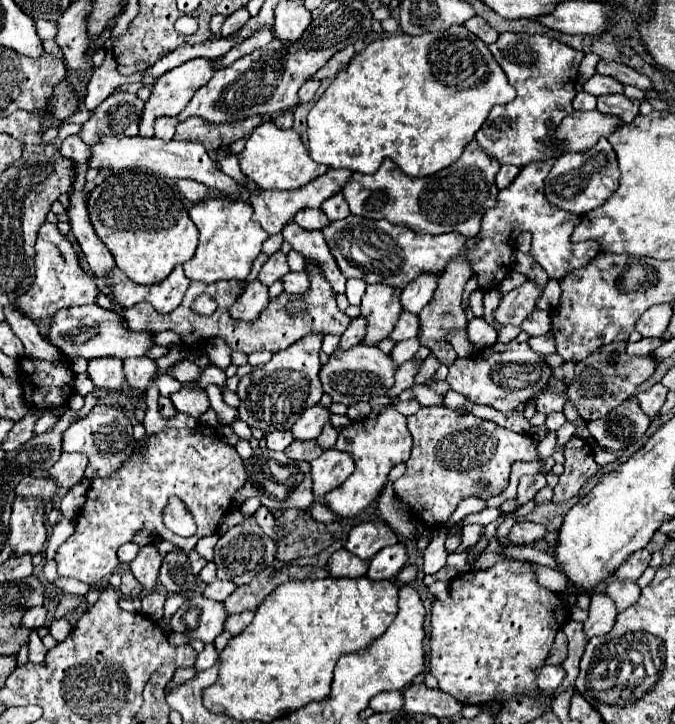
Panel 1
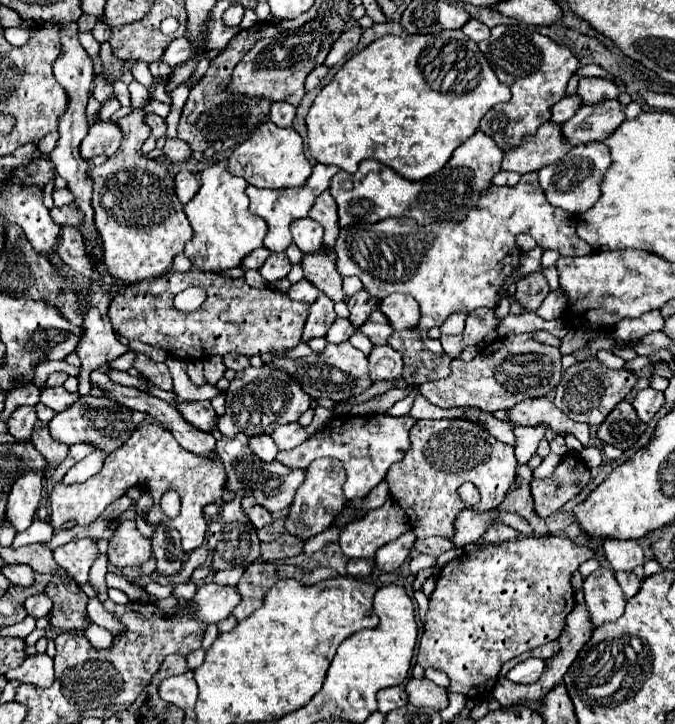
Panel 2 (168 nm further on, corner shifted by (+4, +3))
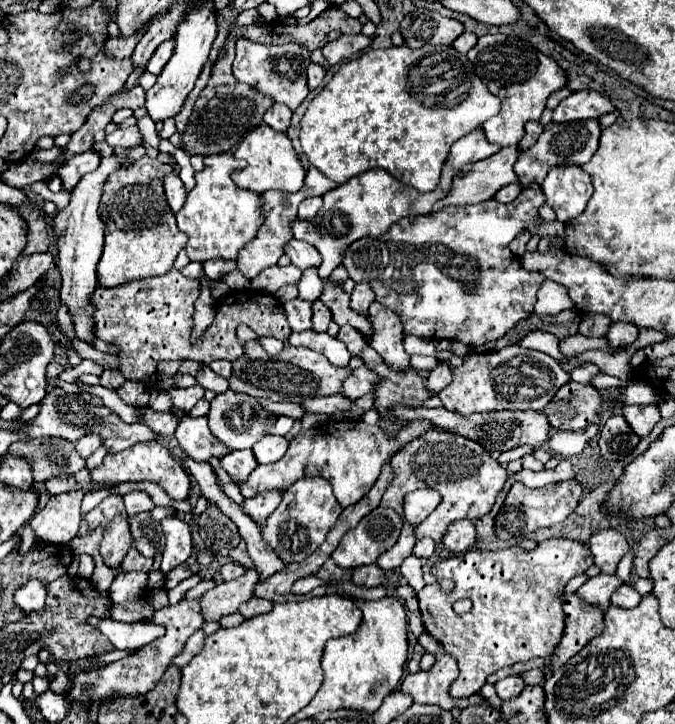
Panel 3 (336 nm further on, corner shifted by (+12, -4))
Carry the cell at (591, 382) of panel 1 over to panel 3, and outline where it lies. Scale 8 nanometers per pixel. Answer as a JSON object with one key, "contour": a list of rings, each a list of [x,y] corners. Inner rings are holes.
{"contour":[[[568,382],[564,384],[552,402],[542,410],[556,430],[584,430],[598,420],[598,412],[608,400],[592,384]]]}

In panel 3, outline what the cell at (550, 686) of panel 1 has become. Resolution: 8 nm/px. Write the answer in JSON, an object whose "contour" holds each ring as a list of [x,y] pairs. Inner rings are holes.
{"contour":[[[512,674],[512,676],[506,676],[504,680],[498,680],[496,682],[496,692],[500,696],[502,702],[506,702],[508,698],[516,698],[516,694],[520,694],[524,690],[526,682],[522,680],[520,674]]]}

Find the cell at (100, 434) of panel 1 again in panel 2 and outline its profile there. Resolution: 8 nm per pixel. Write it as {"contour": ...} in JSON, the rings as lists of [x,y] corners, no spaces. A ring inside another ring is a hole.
{"contour":[[[84,395],[78,401],[74,401],[68,409],[56,413],[54,419],[48,423],[48,427],[52,437],[66,445],[90,443],[106,453],[112,453],[118,447],[122,447],[130,439],[130,433],[136,429],[132,423],[132,411],[126,405],[120,405],[108,397],[92,397],[92,395]]]}

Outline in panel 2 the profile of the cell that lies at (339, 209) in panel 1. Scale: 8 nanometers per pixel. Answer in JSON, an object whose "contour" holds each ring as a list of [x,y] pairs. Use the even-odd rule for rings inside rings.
{"contour":[[[324,191],[322,195],[316,197],[314,207],[310,209],[310,219],[314,219],[316,223],[320,223],[324,227],[324,249],[326,251],[334,251],[336,245],[336,235],[338,235],[338,225],[336,225],[336,201],[332,199],[332,195],[328,191]]]}

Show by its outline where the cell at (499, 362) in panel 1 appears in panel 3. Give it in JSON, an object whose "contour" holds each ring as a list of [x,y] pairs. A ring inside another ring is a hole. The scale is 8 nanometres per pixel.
{"contour":[[[508,346],[498,352],[468,354],[464,364],[454,368],[452,382],[438,392],[444,408],[456,414],[492,412],[492,410],[542,410],[556,390],[570,380],[570,374],[560,368],[560,364],[538,350],[524,350],[518,346]]]}

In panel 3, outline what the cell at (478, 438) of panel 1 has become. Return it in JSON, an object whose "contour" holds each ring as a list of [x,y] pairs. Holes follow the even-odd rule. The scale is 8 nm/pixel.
{"contour":[[[428,430],[420,438],[414,438],[404,448],[400,448],[390,458],[390,466],[392,466],[394,478],[388,484],[380,506],[394,508],[400,516],[404,516],[402,502],[410,490],[432,488],[442,494],[442,502],[438,504],[438,508],[424,522],[414,526],[416,540],[430,538],[436,542],[436,550],[442,550],[444,534],[452,522],[464,520],[464,518],[478,520],[478,518],[486,516],[492,510],[496,496],[500,494],[500,490],[508,478],[508,470],[502,468],[484,450],[484,446],[480,446],[478,442],[474,442],[470,438],[450,434],[450,432],[436,432],[436,430]]]}

